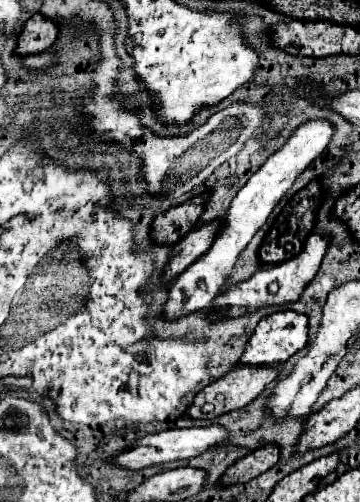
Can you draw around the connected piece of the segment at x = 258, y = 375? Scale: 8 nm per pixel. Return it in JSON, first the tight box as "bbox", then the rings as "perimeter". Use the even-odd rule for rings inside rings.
{"bbox":[184,365,280,419],"perimeter":[[[238,365],[238,367],[234,367],[230,373],[226,373],[224,377],[220,377],[220,379],[216,379],[214,383],[206,385],[206,387],[194,397],[194,401],[192,401],[190,407],[186,409],[184,417],[188,417],[188,419],[214,419],[214,417],[220,417],[220,415],[224,415],[224,413],[228,413],[228,411],[242,409],[242,407],[246,407],[250,401],[254,401],[254,399],[258,397],[258,393],[260,393],[268,383],[272,383],[272,381],[278,377],[278,373],[280,373],[280,367],[248,367],[248,365]],[[204,403],[212,403],[212,405],[214,405],[212,413],[208,413],[208,415],[202,415],[202,413],[200,413],[200,409],[202,409]]]}

